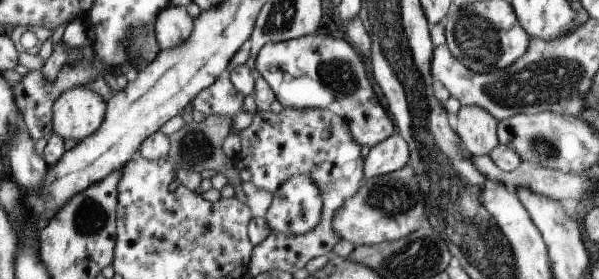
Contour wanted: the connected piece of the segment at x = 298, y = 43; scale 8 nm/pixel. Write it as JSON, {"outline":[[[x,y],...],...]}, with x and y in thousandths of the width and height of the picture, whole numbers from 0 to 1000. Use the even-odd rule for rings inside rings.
{"outline":[[[519,125],[447,151],[429,183],[422,247],[457,330],[472,387],[553,398],[578,441],[588,498],[619,530],[643,502],[659,455],[644,391],[624,344],[608,251],[608,211],[578,147],[551,125]]]}

